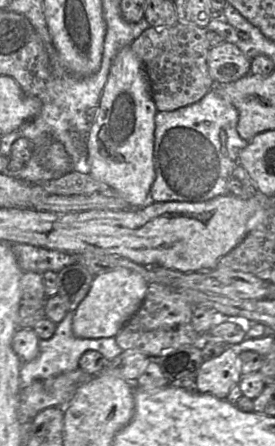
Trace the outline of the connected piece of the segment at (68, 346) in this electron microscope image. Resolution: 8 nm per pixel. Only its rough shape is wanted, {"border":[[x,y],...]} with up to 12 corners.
{"border":[[68,312],[53,337],[21,367],[22,386],[80,368],[86,351],[109,361],[123,352],[114,337],[74,336]]}

